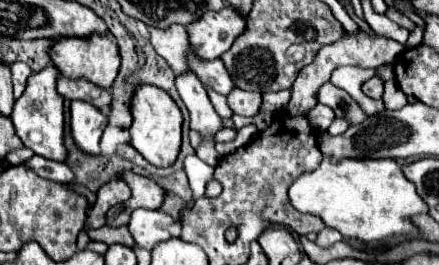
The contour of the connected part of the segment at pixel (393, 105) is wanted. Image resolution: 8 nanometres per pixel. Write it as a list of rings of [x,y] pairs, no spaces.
[[[395,78],[387,80],[385,82],[385,92],[383,92],[383,102],[389,110],[397,110],[397,108],[403,108],[407,104],[407,96],[399,90]]]

